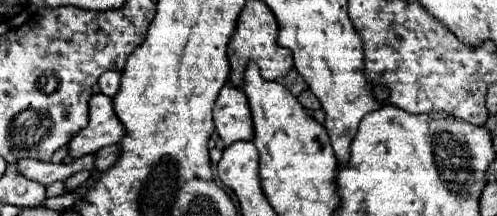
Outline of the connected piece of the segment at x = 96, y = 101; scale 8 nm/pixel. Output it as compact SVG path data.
M94 94L90 98L90 122L70 140L70 156L82 158L84 154L98 152L104 146L118 144L126 134L124 124L118 122L118 116L112 108L112 98L104 94Z

